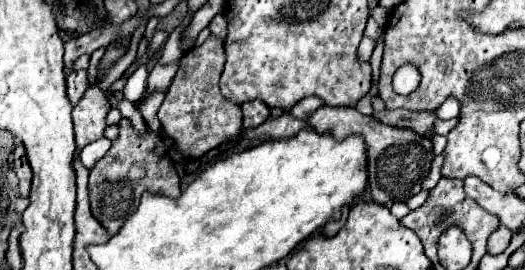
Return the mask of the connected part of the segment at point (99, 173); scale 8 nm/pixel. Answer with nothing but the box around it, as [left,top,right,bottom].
[90,118,180,234]

